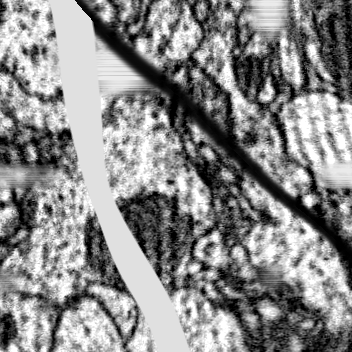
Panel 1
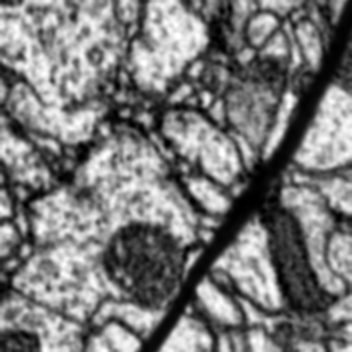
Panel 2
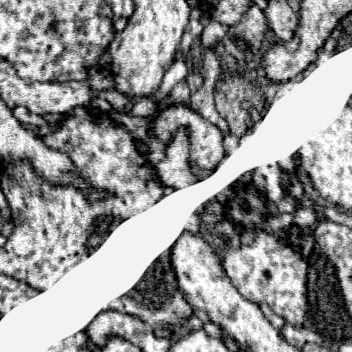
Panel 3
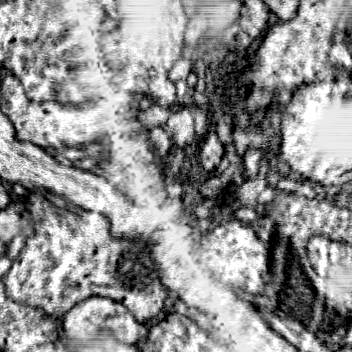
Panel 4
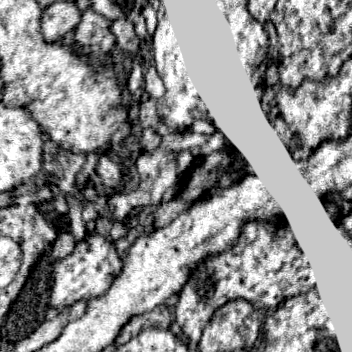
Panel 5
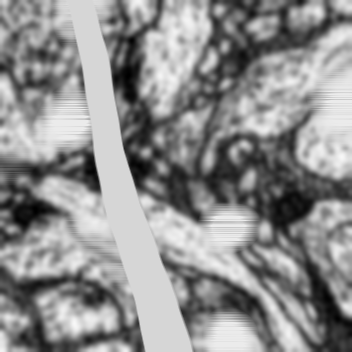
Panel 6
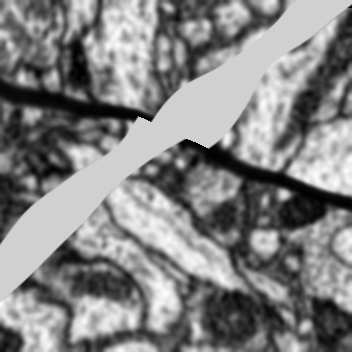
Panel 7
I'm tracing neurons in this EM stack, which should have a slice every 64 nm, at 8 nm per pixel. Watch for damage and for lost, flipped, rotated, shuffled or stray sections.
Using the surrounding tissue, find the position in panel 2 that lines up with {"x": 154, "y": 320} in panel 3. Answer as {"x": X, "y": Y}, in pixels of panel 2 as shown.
{"x": 153, "y": 311}

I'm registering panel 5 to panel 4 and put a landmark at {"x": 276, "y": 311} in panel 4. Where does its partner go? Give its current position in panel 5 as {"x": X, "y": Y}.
{"x": 50, "y": 321}

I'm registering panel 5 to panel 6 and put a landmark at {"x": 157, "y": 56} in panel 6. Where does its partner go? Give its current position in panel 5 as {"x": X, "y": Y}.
{"x": 246, "y": 50}

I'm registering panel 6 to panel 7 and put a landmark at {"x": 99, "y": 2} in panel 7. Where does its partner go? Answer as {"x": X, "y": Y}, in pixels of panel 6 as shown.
{"x": 157, "y": 6}

